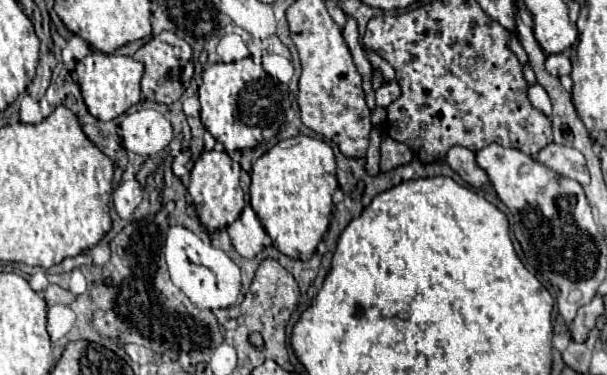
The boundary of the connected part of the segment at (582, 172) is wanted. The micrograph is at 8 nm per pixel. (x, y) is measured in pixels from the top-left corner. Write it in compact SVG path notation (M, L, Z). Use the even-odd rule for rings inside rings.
M549 143L547 147L543 147L539 151L537 161L555 169L557 173L561 173L565 177L571 177L571 179L579 181L581 185L589 181L585 157L573 147L565 147L565 145L559 145L559 143Z

